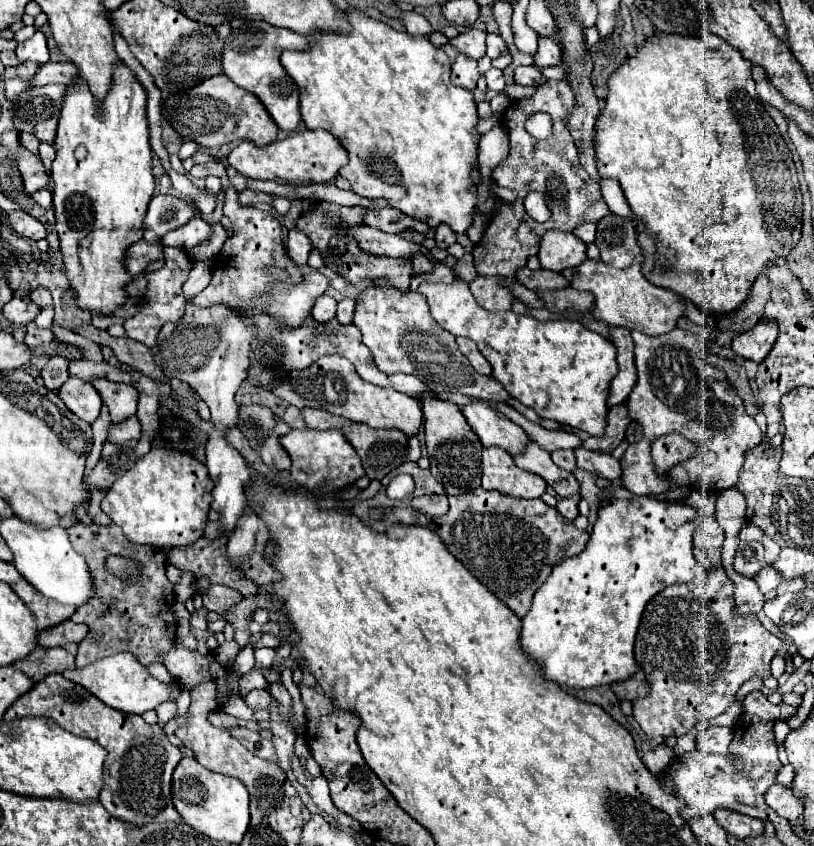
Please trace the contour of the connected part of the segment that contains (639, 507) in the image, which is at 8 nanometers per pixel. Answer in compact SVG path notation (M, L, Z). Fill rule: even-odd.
M621 487L601 503L587 549L581 555L561 561L551 571L549 579L535 591L533 605L523 617L521 651L537 663L547 681L571 689L591 689L625 681L639 669L633 643L641 613L647 601L661 589L673 583L687 583L695 577L693 531L697 523L697 511L693 507L675 501L657 501L653 497L631 497Z

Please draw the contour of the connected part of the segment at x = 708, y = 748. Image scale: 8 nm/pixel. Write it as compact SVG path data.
M709 727L697 737L697 749L703 753L727 753L733 739L731 727Z

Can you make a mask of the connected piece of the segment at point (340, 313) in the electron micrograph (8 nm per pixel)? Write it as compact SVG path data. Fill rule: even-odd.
M351 297L341 299L341 303L337 307L337 321L341 325L353 323L353 311L355 311L355 299L351 299Z

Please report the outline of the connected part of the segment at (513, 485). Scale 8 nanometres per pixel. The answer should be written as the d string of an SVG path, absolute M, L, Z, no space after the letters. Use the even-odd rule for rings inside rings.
M499 447L483 449L483 489L497 489L505 495L535 499L545 493L547 483L529 471L523 471L511 463L511 455Z

